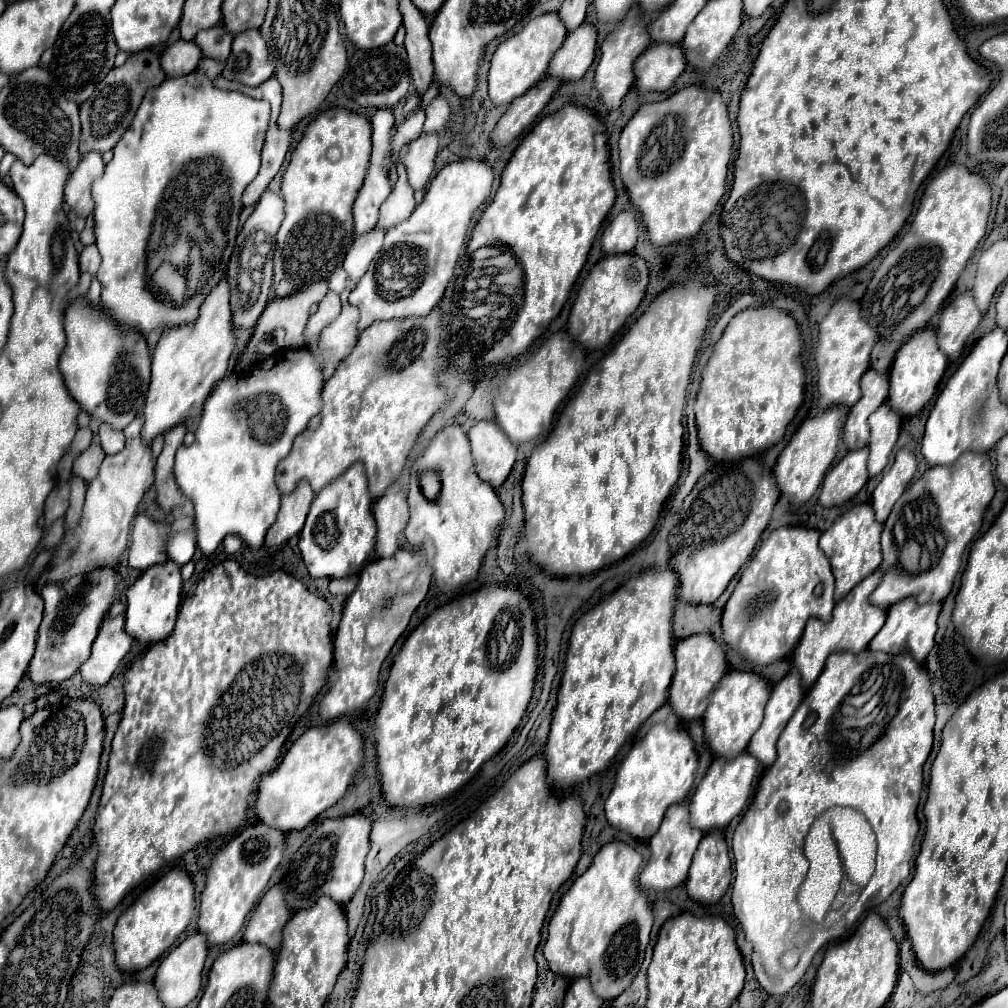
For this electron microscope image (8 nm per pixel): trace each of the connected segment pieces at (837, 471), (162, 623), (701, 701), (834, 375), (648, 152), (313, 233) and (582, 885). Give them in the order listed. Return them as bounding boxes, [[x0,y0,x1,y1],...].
[[820,447,868,507],[126,561,182,643],[668,633,728,721],[816,297,878,407],[620,85,732,245],[274,107,370,297],[544,843,654,999]]

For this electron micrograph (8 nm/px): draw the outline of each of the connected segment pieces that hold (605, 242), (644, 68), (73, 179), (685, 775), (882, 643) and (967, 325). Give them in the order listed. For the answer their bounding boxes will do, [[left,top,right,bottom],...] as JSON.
[[602,211,638,255],[634,43,686,91],[64,153,104,217],[604,723,698,841],[870,597,940,663],[938,291,982,361]]

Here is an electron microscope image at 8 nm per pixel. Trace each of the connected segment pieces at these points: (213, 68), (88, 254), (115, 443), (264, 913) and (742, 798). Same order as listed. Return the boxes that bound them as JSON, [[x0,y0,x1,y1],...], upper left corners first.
[[198,59,224,79],[80,245,100,275],[98,425,124,455],[244,883,292,951],[690,751,758,831]]

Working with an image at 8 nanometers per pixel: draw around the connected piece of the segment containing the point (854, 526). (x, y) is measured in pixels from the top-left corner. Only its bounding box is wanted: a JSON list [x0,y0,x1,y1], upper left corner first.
[820,503,882,601]

